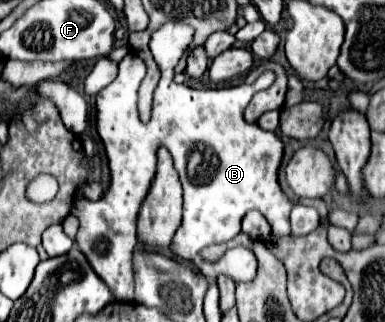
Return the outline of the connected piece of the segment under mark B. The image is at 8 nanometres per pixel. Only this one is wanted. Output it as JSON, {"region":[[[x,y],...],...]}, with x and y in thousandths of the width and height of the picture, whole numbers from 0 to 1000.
{"region":[[[335,161],[306,199],[301,248],[255,286],[249,298],[255,379],[249,385],[255,385],[255,416],[270,441],[270,460],[286,497],[291,565],[286,565],[286,590],[255,627],[208,615],[203,627],[192,627],[192,646],[187,646],[187,665],[208,683],[208,714],[197,727],[203,770],[223,789],[244,845],[275,876],[291,919],[322,938],[338,938],[348,925],[343,776],[358,752],[353,745],[353,671],[358,671],[364,627],[374,621],[379,590],[390,584],[390,559],[405,534],[405,466],[416,453],[431,453],[447,491],[457,491],[457,528],[468,540],[468,565],[478,593],[473,686],[442,761],[444,780],[478,807],[499,807],[535,863],[551,863],[551,820],[519,795],[519,776],[608,739],[644,652],[665,646],[691,671],[691,683],[706,702],[706,733],[753,727],[748,671],[758,652],[758,627],[732,602],[722,578],[722,516],[732,497],[738,447],[727,422],[717,422],[712,410],[681,404],[670,385],[644,385],[629,360],[660,286],[686,280],[712,255],[712,224],[691,217],[681,236],[670,236],[665,261],[623,261],[623,267],[571,273],[571,280],[551,280],[551,273],[509,280],[478,261],[457,261],[447,236],[447,211],[426,211],[416,220],[421,242],[400,280],[400,317],[395,317],[395,348],[390,348],[384,379],[369,379],[364,348],[358,348],[358,273],[379,230],[379,202],[358,171]]]}

